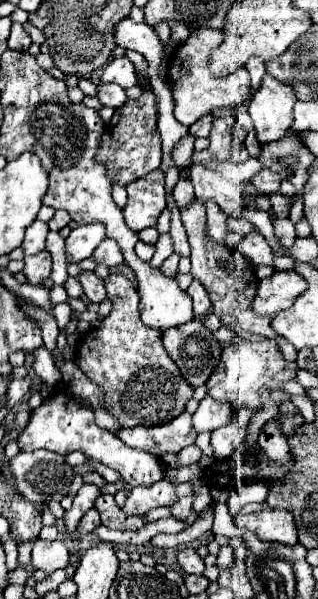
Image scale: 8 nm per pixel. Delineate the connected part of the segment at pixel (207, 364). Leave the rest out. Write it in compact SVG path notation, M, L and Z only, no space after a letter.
M192 319L186 325L178 325L178 327L170 327L162 333L162 341L164 341L164 349L166 353L174 359L174 363L178 365L180 373L188 379L188 383L192 387L198 387L202 383L208 381L208 377L212 375L212 371L218 367L220 363L220 355L222 355L222 347L216 341L214 333L204 325L202 319Z

